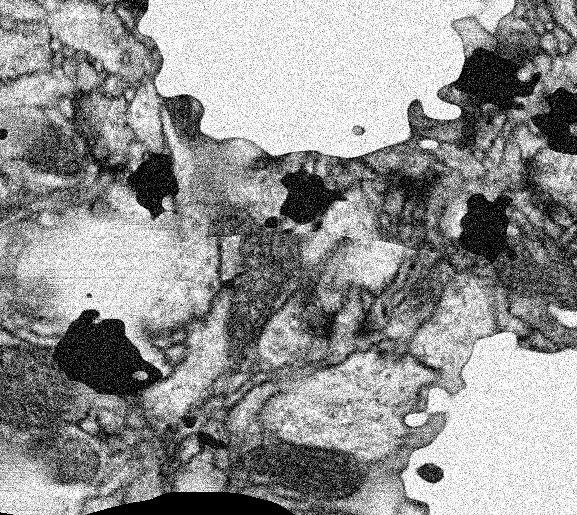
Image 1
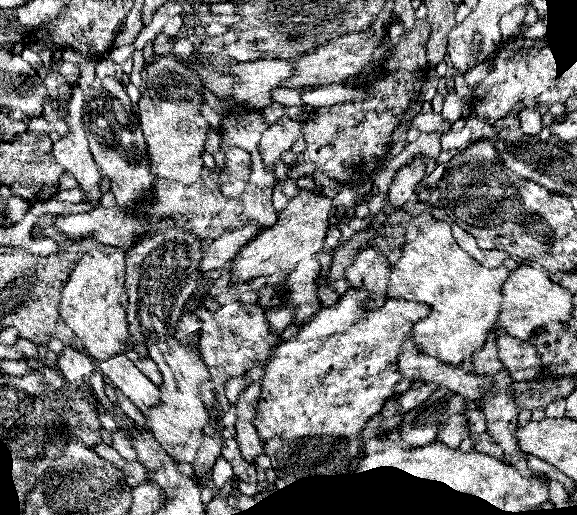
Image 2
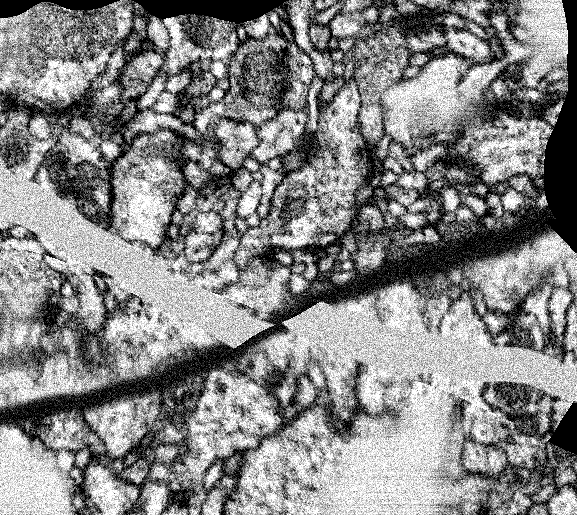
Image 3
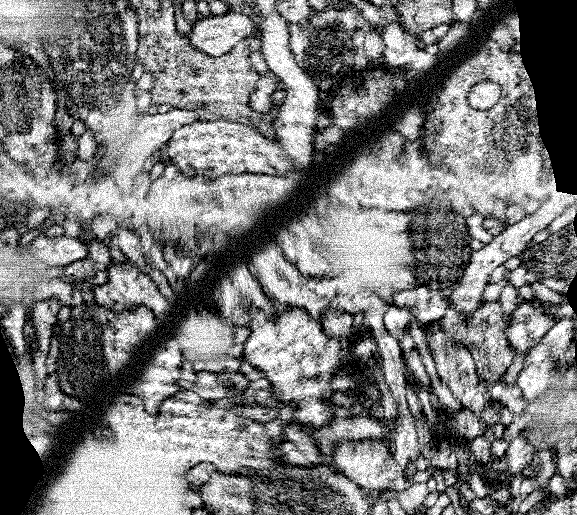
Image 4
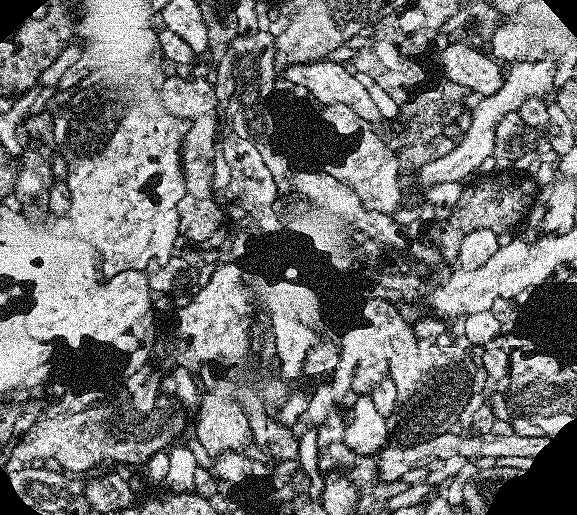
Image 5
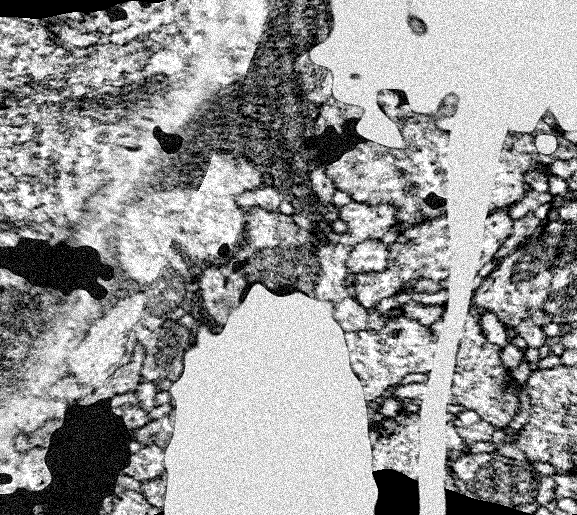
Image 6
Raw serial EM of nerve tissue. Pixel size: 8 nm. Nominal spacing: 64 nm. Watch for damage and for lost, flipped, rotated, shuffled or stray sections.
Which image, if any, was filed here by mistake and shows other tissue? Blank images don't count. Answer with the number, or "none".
6

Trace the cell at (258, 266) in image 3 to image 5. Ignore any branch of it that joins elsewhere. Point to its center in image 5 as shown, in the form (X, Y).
(217, 316)

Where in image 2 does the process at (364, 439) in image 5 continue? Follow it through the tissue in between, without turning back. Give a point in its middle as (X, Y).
(258, 75)

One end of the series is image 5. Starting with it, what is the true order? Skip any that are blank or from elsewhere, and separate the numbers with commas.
5, 4, 1, 2, 3

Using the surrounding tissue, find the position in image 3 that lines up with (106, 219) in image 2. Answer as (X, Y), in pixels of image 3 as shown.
(111, 337)

